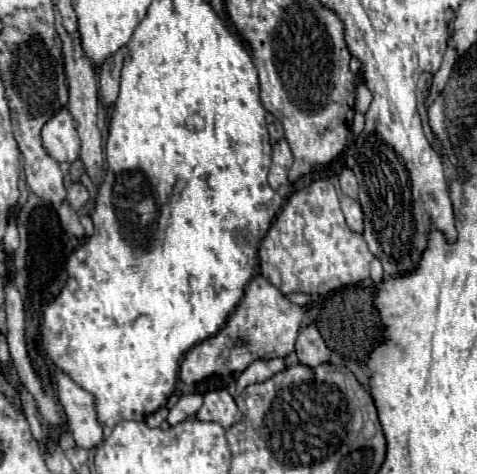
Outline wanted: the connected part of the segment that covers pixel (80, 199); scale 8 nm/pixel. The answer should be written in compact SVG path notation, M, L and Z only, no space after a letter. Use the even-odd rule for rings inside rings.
M74 182L70 188L68 188L68 204L72 206L72 208L82 208L88 200L90 200L90 194L88 194L88 190L80 184L80 182Z

